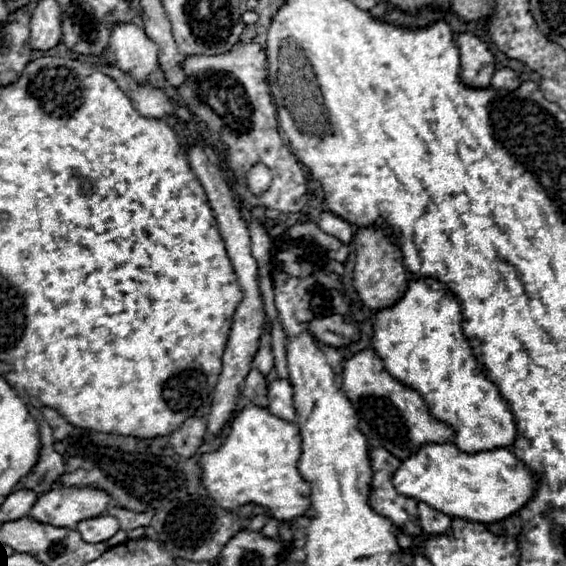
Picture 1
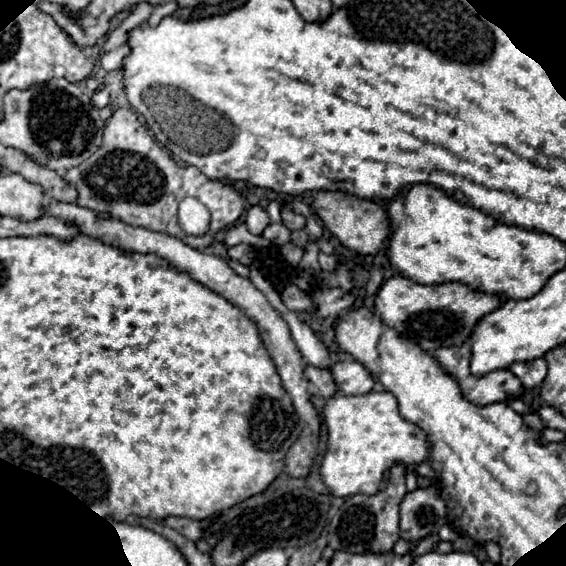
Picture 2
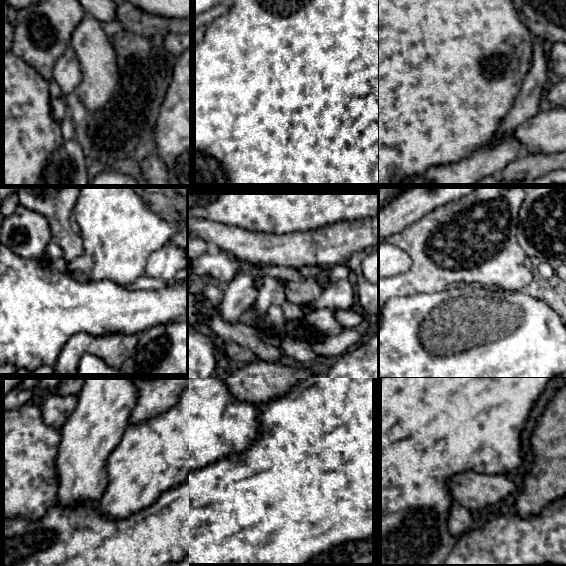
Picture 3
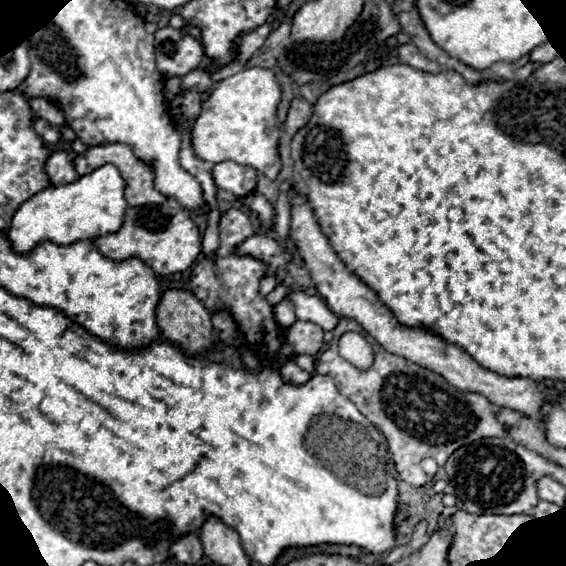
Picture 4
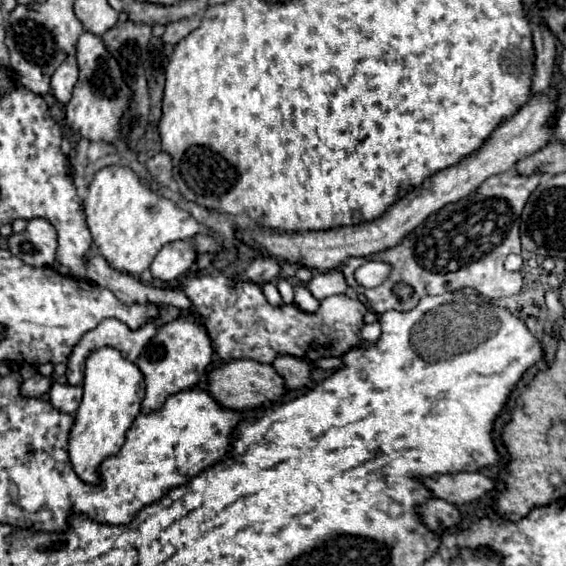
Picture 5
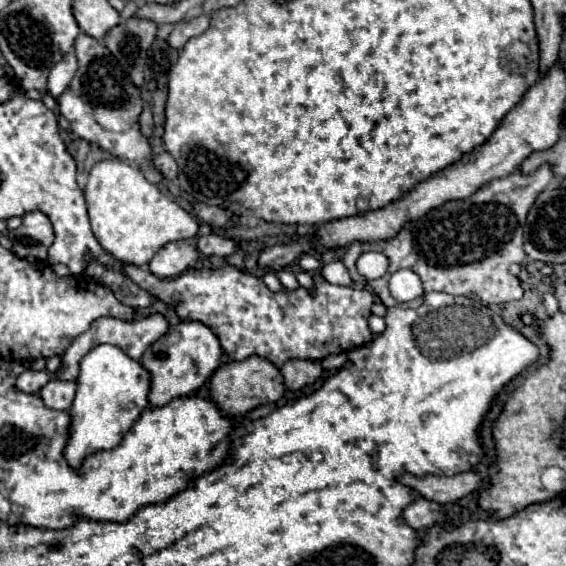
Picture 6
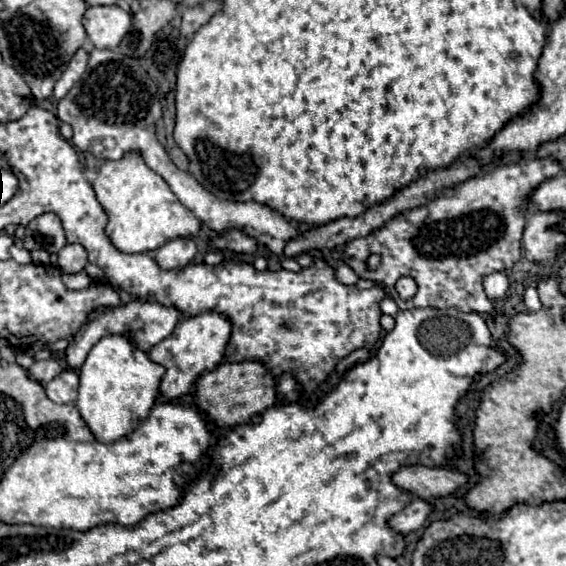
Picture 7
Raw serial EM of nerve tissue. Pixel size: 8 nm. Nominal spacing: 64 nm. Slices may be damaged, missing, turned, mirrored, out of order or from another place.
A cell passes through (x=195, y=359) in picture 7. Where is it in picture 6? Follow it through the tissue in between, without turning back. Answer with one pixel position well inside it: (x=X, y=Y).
(x=190, y=353)

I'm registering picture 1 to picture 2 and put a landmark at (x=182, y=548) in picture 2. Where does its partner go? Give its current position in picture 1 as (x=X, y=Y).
(x=38, y=434)

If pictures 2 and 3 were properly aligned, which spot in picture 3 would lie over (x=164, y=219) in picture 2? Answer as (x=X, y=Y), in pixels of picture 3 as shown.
(x=410, y=239)

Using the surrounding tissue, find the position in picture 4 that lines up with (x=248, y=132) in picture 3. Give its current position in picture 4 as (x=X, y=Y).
(x=380, y=165)

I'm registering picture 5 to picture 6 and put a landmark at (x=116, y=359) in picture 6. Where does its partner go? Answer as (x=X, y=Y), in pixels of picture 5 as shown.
(x=120, y=358)

